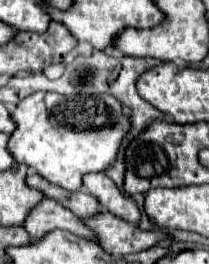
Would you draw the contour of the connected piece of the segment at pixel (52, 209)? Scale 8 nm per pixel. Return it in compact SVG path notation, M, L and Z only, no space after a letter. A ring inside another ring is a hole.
M42 198L26 216L24 230L30 234L32 240L40 240L46 232L52 232L56 228L68 230L82 238L94 238L94 234L84 226L84 222L74 216L70 210L60 206L52 198Z

